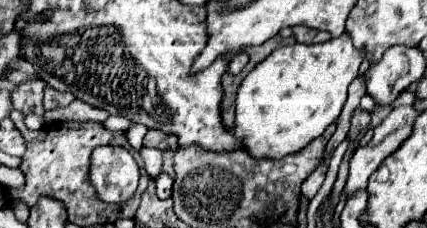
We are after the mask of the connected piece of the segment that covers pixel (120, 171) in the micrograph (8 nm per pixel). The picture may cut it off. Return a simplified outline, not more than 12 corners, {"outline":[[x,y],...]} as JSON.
{"outline":[[98,146],[90,182],[103,202],[128,201],[140,168],[122,146]]}

